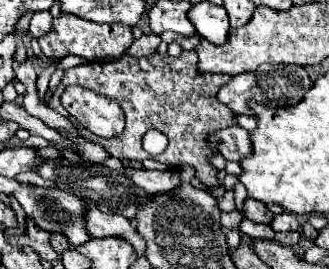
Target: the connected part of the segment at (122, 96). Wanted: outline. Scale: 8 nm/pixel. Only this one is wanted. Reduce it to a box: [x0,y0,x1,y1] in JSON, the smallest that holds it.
[48,51,236,187]

